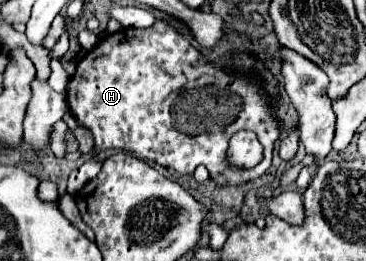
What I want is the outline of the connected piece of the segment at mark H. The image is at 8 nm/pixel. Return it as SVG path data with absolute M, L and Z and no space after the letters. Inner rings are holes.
M159 20L155 22L151 28L147 30L135 30L135 28L127 28L127 30L119 30L115 34L107 34L105 38L99 40L99 44L95 48L91 48L79 62L77 62L77 72L75 72L75 84L73 84L73 78L69 82L69 90L67 90L67 104L69 104L69 112L81 122L81 126L85 126L91 134L93 134L93 152L101 152L101 150L123 150L123 152L131 152L131 154L137 154L141 156L143 160L153 160L165 168L173 168L175 172L179 174L191 174L197 166L205 166L209 170L209 176L211 180L217 184L217 186L241 186L245 182L251 182L259 176L263 176L267 172L267 168L271 166L271 152L273 152L273 142L279 138L279 128L267 108L267 102L265 102L265 96L263 92L259 90L259 86L251 80L245 80L245 78L235 78L233 74L229 72L223 72L221 68L209 64L189 42L185 36L179 36L171 26L167 26L167 22ZM237 130L251 130L257 134L259 142L263 144L265 148L265 156L263 156L263 162L259 166L255 166L255 170L227 170L227 166L223 166L223 154L227 150L227 142L231 138L233 132Z

